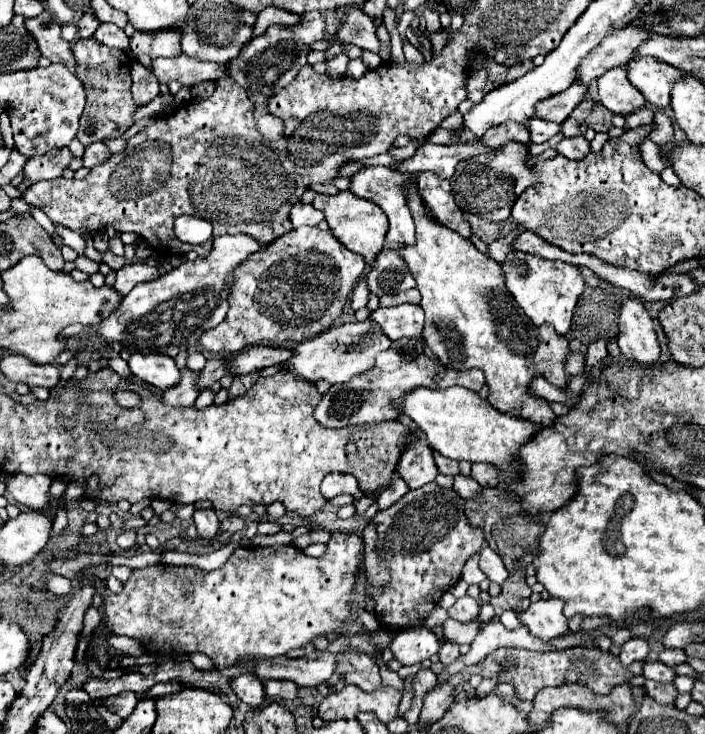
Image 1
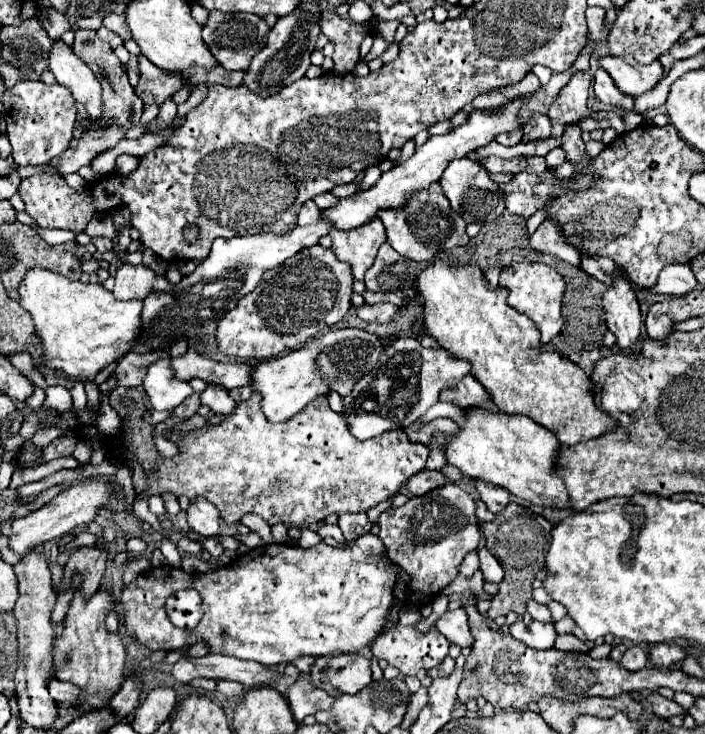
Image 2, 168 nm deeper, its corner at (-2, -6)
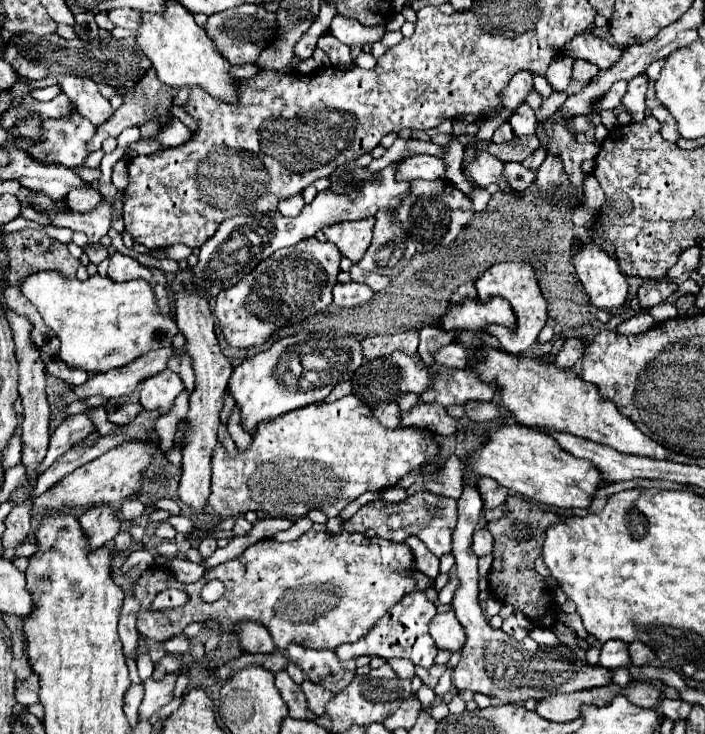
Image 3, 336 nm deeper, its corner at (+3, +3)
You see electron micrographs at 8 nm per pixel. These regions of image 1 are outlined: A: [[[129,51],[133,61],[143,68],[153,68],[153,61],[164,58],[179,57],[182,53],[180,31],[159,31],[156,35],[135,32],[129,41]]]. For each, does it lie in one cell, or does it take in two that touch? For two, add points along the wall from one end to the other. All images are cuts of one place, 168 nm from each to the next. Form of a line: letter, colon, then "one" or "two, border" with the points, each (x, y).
A: one

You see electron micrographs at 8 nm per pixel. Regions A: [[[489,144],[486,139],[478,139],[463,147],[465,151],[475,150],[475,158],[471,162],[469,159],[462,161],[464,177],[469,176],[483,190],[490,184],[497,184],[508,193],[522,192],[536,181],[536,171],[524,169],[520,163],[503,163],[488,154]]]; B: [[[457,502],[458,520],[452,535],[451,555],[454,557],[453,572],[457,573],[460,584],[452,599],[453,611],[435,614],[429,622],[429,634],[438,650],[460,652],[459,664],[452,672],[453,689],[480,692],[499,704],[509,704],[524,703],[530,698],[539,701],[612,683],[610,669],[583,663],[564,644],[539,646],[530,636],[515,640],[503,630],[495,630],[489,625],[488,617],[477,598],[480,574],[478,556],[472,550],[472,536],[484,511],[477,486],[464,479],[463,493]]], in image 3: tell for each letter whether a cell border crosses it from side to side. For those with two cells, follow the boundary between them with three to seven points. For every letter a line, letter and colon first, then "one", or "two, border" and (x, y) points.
A: two, border (505, 163), (501, 174), (514, 190)
B: two, border (453, 610), (465, 635), (465, 641), (460, 651)

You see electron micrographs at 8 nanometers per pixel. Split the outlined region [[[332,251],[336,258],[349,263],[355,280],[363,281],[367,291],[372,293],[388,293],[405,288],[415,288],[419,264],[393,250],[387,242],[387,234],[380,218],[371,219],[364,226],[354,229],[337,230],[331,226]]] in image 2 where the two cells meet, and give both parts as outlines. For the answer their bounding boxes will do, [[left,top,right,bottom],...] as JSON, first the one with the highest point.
[[329,216,387,281],[363,242,419,293]]

